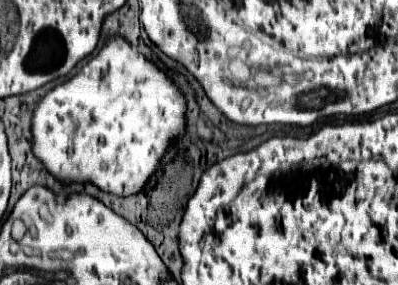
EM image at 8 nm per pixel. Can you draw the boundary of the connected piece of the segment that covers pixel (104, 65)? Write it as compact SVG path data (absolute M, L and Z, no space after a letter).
M115 34L99 54L89 60L71 80L57 84L35 106L31 116L31 150L45 170L63 184L93 184L103 192L115 196L133 196L143 192L159 160L167 148L185 134L187 100L179 86L159 70L143 54L135 52L131 44Z

